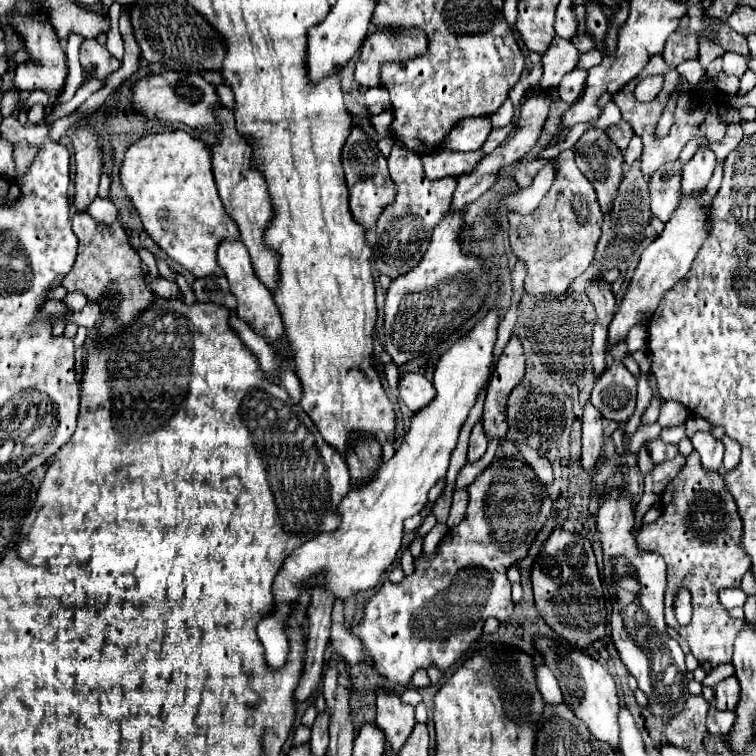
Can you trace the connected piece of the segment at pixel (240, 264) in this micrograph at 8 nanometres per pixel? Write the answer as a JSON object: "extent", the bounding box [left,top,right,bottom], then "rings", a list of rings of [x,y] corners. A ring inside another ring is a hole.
{"extent":[217,240,283,340],"rings":[[[241,240],[219,244],[219,248],[217,248],[217,262],[219,262],[221,270],[225,272],[225,276],[229,280],[231,294],[237,300],[237,310],[235,312],[239,314],[239,318],[249,322],[251,328],[255,332],[259,332],[261,336],[265,336],[269,340],[277,340],[283,334],[283,322],[281,322],[279,310],[275,308],[271,292],[257,280],[257,276],[255,276],[255,272],[251,268],[251,256],[247,252],[247,246]]]}

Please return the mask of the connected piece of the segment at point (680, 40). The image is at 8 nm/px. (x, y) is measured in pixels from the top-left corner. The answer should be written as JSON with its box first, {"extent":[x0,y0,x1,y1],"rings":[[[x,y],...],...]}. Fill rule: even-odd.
{"extent":[663,32,697,68],"rings":[[[673,32],[665,44],[663,58],[673,68],[687,60],[695,60],[697,58],[697,36],[695,34],[683,36],[679,32]]]}

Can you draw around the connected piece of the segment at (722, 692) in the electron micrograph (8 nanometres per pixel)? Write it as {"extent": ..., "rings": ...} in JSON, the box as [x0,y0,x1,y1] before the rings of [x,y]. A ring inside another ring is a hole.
{"extent":[715,676,739,712],"rings":[[[729,676],[715,688],[715,708],[733,712],[737,708],[737,702],[739,702],[739,682],[735,680],[735,676]]]}

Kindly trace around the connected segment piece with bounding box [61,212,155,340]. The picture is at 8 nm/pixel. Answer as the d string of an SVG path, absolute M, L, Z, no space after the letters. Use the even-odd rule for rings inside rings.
M75 212L71 224L79 238L79 252L71 272L61 280L61 286L67 288L67 292L81 292L91 302L101 302L97 334L99 340L107 340L107 336L113 336L131 326L133 320L139 320L151 300L155 300L155 292L147 286L141 270L141 258L129 246L127 234L119 222L101 228L87 212Z

